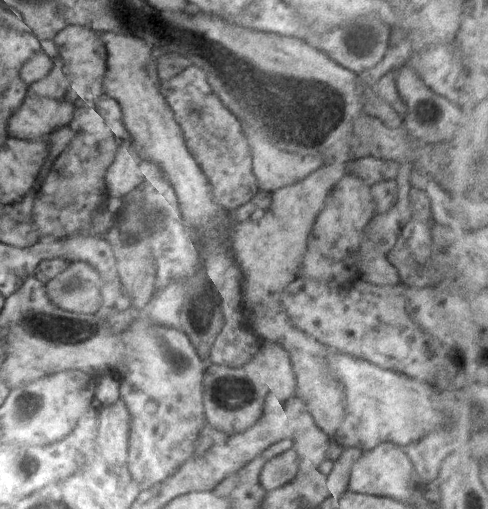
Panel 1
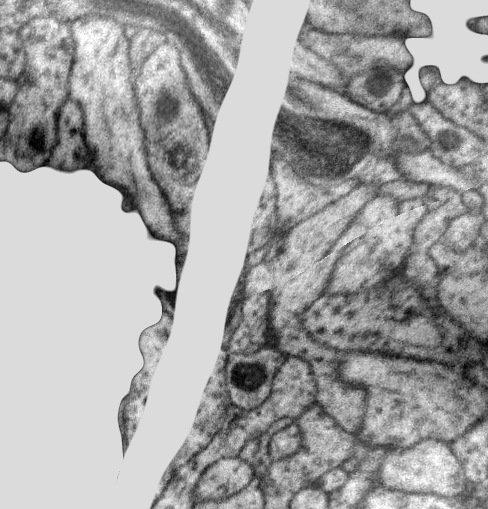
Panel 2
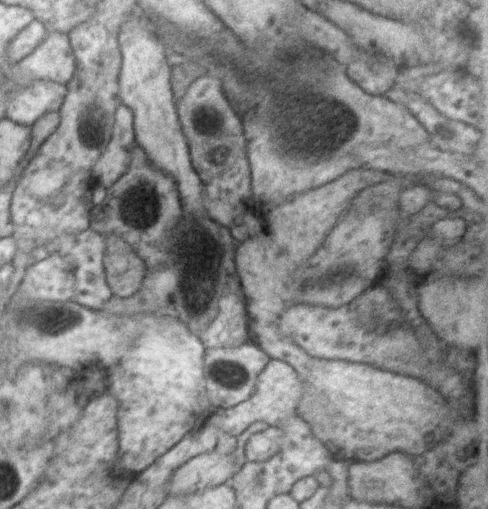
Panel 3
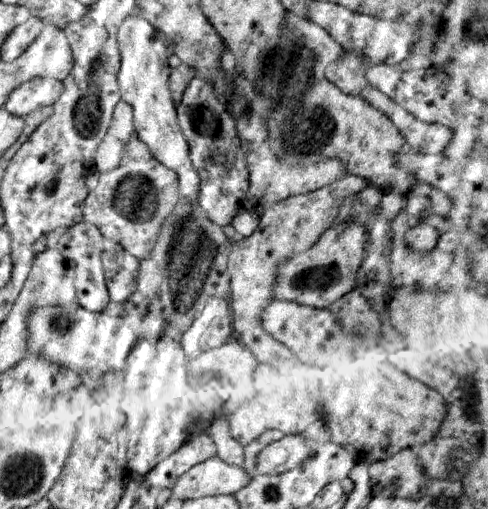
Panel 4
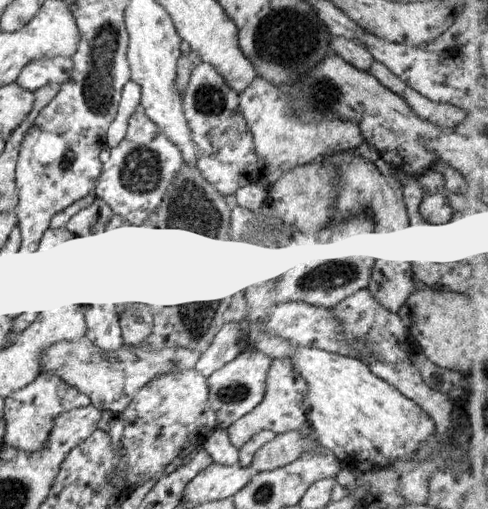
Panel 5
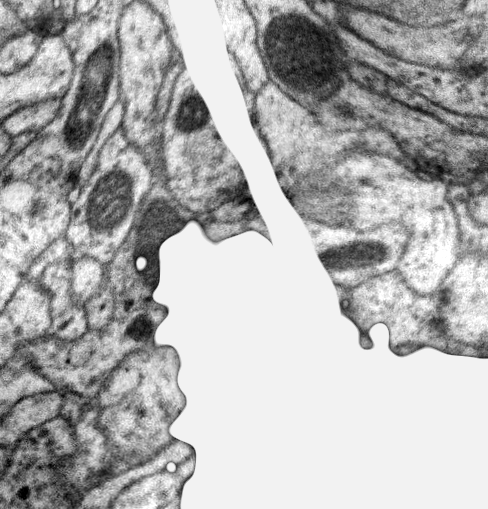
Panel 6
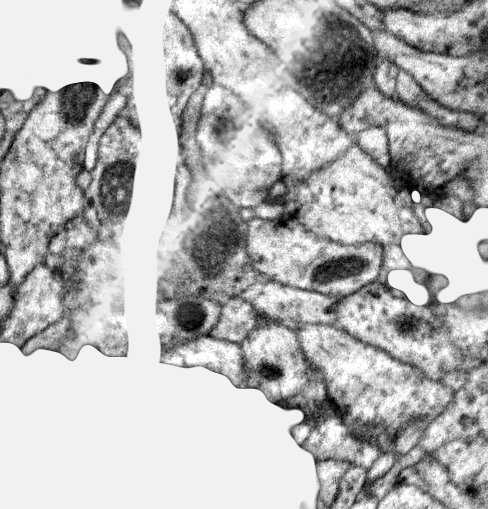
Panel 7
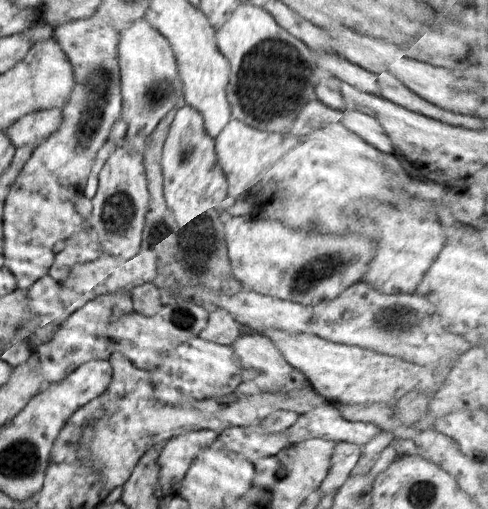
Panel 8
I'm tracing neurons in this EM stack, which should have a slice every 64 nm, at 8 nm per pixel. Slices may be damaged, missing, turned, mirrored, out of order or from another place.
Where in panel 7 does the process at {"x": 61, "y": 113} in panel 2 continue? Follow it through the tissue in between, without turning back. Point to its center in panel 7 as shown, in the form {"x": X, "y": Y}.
{"x": 115, "y": 107}

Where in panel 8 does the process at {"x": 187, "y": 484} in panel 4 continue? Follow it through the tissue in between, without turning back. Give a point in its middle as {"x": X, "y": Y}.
{"x": 256, "y": 441}

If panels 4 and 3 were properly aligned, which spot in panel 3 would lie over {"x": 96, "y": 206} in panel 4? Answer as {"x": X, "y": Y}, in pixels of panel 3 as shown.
{"x": 102, "y": 215}

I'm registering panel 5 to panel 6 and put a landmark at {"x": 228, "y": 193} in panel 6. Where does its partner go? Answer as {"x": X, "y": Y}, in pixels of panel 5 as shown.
{"x": 247, "y": 175}

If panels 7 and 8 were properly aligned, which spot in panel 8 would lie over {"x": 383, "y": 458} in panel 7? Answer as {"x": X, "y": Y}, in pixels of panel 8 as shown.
{"x": 380, "y": 434}

